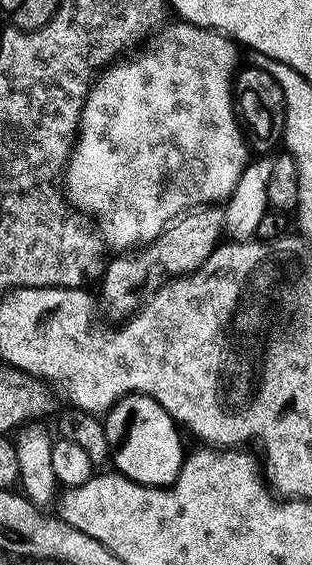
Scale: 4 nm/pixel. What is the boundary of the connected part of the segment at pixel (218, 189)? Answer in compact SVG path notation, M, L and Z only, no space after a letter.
M187 22L177 23L167 23L153 33L133 54L119 59L109 68L102 69L94 83L90 85L90 93L87 94L82 107L82 116L78 119L74 147L70 150L70 160L66 164L64 191L73 207L92 217L99 234L106 241L107 249L110 250L137 250L144 244L152 243L166 226L173 224L179 216L196 208L214 206L225 201L226 197L232 194L236 182L240 182L240 174L244 174L247 164L252 159L252 153L246 149L248 140L244 135L234 99L234 82L240 68L239 45L223 32L217 32L215 28L202 28L198 24Z

